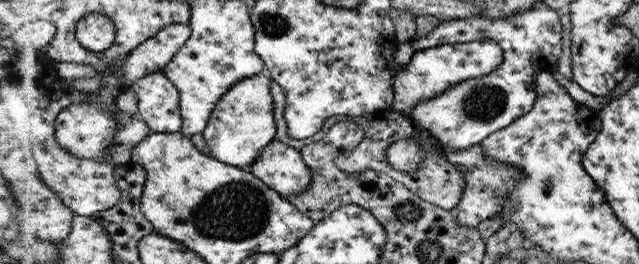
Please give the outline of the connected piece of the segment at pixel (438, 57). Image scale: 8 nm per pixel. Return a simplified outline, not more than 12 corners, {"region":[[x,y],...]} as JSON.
{"region":[[495,39],[418,50],[394,76],[395,114],[503,59]]}

